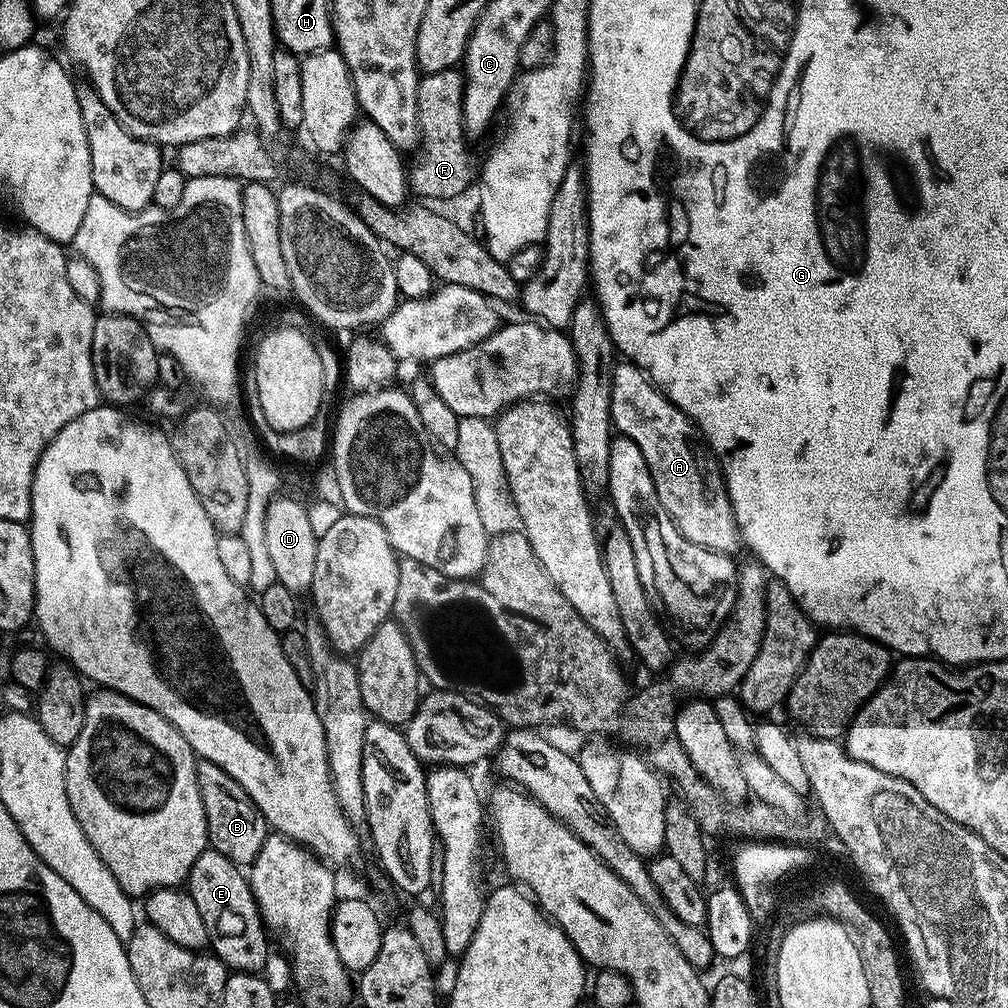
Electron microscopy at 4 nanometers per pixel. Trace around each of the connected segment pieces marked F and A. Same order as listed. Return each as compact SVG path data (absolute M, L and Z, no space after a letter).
M447 68L441 72L430 72L420 77L420 85L418 86L418 122L420 123L420 143L418 145L418 153L420 157L416 161L411 161L410 171L408 172L408 183L413 193L417 192L420 196L429 196L432 200L452 200L455 196L460 196L472 184L472 179L477 179L478 164L472 161L472 156L468 153L468 148L464 145L466 141L466 133L464 131L464 123L462 122L462 98L464 97L464 78L456 68Z
M631 362L620 363L612 369L615 431L638 442L638 450L646 457L646 466L650 466L650 478L654 478L654 490L658 490L660 504L672 515L680 533L698 548L735 553L742 541L716 457L704 443L692 419L664 396L648 373Z

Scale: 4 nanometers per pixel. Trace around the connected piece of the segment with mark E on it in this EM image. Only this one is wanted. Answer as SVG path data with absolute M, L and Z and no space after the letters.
M208 847L202 854L198 854L198 862L194 862L186 881L186 890L190 898L194 898L194 903L202 914L202 923L206 925L211 951L223 962L225 968L232 972L263 973L263 968L268 964L269 933L260 918L260 907L256 904L252 887L249 886L247 875L242 871L241 865L230 862L226 854L218 854L218 850Z

